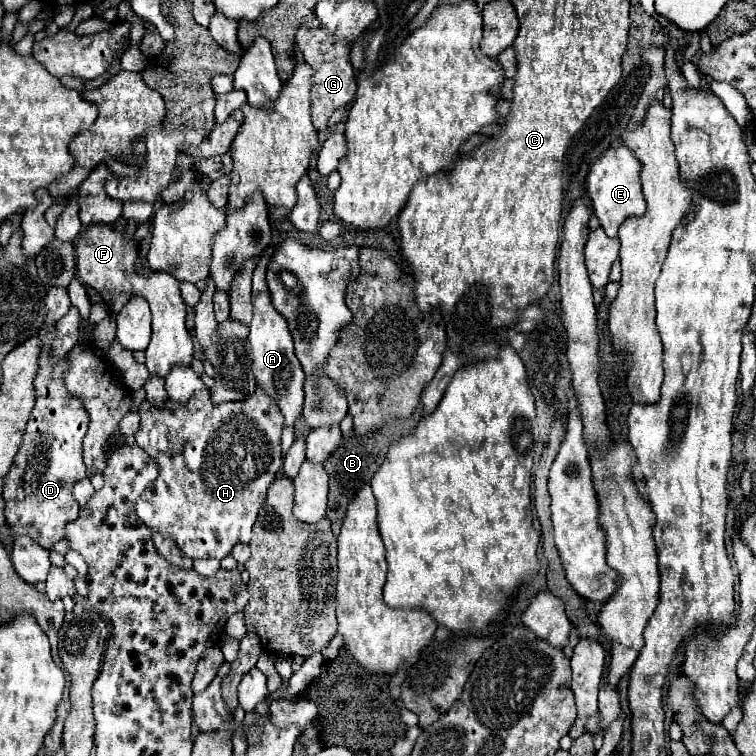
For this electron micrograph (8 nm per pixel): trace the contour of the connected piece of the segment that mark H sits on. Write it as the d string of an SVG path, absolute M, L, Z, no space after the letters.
M258 386L256 392L246 398L246 400L240 400L240 402L222 402L218 406L212 404L208 392L196 392L186 404L178 404L178 402L172 402L172 400L166 400L164 406L154 406L154 404L148 404L148 400L142 402L142 406L138 408L138 414L140 414L140 430L136 432L136 444L140 448L144 448L152 458L154 462L158 464L158 478L154 480L154 490L146 490L140 498L138 498L138 504L136 504L136 514L138 518L150 528L150 530L158 530L158 532L166 532L170 534L176 542L178 542L178 548L190 556L190 558L224 558L230 554L230 550L238 544L238 542L250 542L250 534L252 534L252 526L258 518L258 510L262 508L262 504L266 502L266 492L268 492L268 486L270 482L276 478L278 470L282 468L282 452L280 452L280 432L282 432L282 426L284 426L284 416L282 412L278 410L278 406L274 404L274 400L270 396L266 396L266 392Z

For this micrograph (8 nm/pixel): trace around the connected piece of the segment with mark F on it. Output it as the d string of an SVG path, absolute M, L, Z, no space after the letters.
M94 224L94 226L88 226L84 230L82 236L78 236L76 240L76 268L78 268L78 276L82 278L84 284L92 286L94 290L98 290L106 302L106 306L110 308L112 314L120 312L122 306L134 298L134 296L142 296L148 300L150 304L150 310L152 310L152 340L150 340L150 346L146 348L146 368L150 370L150 374L154 376L166 376L170 372L170 368L174 364L190 364L192 360L192 338L186 330L186 304L180 296L180 290L178 290L178 280L174 280L174 276L166 274L166 272L154 272L152 276L140 276L136 274L136 264L138 260L138 244L132 240L132 238L126 238L124 236L124 230L118 230L118 228L112 228L112 226L100 226L100 224Z

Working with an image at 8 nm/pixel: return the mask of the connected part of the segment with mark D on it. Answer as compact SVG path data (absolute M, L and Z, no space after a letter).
M44 324L38 332L42 338L42 352L38 356L38 374L34 380L36 404L26 424L22 446L14 458L12 468L4 476L2 498L6 502L6 520L14 526L14 534L26 534L46 550L66 536L66 526L78 518L80 506L72 496L72 486L86 478L84 464L84 434L90 424L90 416L80 398L72 396L64 386L64 376L70 368L70 358L52 358L52 340L56 326Z

